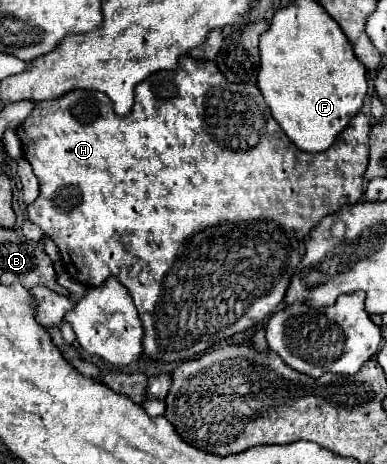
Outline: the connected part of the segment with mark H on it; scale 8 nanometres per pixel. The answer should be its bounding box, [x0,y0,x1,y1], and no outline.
[18,56,370,362]

